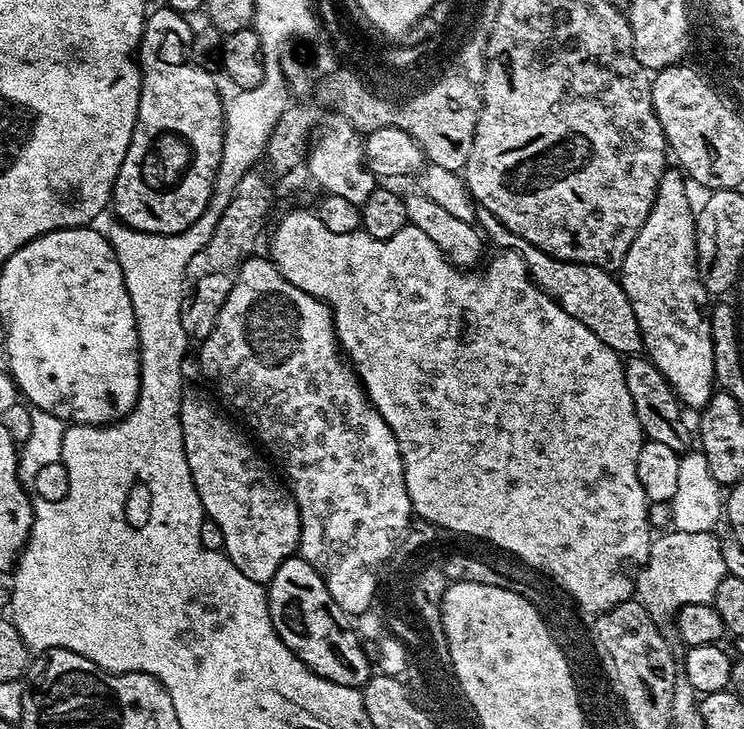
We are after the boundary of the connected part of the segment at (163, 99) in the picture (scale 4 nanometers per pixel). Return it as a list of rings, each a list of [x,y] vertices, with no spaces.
[[[161,6],[153,7],[144,18],[144,33],[140,39],[138,49],[138,67],[140,70],[140,101],[138,102],[138,114],[134,134],[130,138],[130,146],[126,150],[126,158],[122,158],[122,166],[116,175],[116,181],[112,184],[111,211],[116,211],[115,219],[122,224],[128,224],[134,230],[142,230],[150,234],[178,234],[186,230],[206,210],[206,202],[210,202],[210,194],[214,186],[214,178],[218,170],[218,162],[222,154],[222,138],[224,137],[224,106],[225,101],[220,100],[220,92],[216,89],[216,80],[200,64],[191,64],[188,55],[192,52],[192,28],[187,24],[185,17],[174,9]]]

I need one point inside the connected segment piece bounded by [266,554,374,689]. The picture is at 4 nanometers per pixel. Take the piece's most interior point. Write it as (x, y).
(303, 615)

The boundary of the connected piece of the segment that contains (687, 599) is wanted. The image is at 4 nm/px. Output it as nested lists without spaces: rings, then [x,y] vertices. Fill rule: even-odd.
[[[664,530],[653,539],[650,546],[648,560],[640,570],[634,585],[635,599],[649,616],[657,622],[664,622],[664,619],[675,617],[676,611],[687,604],[711,604],[714,594],[718,588],[718,582],[728,575],[726,563],[720,557],[721,537],[716,537],[712,532],[699,532],[698,534],[686,534],[675,530]]]

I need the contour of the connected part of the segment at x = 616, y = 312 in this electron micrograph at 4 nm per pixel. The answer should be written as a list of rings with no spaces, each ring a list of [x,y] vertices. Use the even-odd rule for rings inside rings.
[[[482,207],[475,209],[475,223],[485,241],[493,244],[493,249],[519,253],[526,262],[528,276],[549,297],[559,302],[572,318],[578,319],[587,329],[602,339],[606,346],[621,356],[634,356],[643,351],[641,332],[637,316],[626,296],[619,279],[609,270],[593,264],[571,263],[569,260],[556,259],[538,250],[532,243],[519,238],[507,228],[490,210]]]

